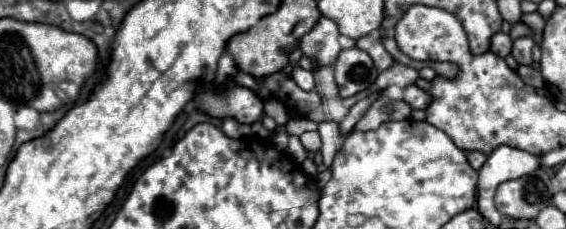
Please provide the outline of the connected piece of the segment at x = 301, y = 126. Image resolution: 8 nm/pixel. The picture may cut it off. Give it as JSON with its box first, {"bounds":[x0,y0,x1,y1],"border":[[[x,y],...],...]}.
{"bounds":[285,117,318,136],"border":[[[301,117],[289,120],[285,125],[285,128],[289,134],[300,136],[307,131],[316,131],[317,125],[318,124],[313,121]]]}

